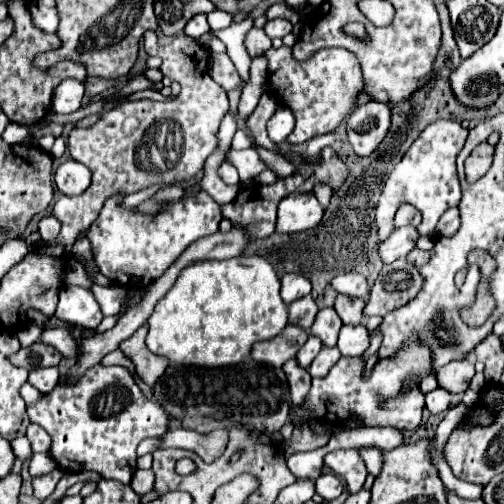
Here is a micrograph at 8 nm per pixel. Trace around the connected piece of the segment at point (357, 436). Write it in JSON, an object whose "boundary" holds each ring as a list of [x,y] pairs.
{"boundary":[[[372,426],[372,428],[356,428],[356,430],[340,430],[332,434],[330,442],[324,446],[324,452],[332,452],[338,448],[380,448],[394,450],[404,440],[402,430],[392,426]]]}

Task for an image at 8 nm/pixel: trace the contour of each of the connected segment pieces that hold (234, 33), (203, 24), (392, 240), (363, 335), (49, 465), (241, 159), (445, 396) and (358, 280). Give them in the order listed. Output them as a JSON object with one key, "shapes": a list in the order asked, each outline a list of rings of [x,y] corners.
{"shapes":[[[[244,20],[240,24],[230,24],[230,28],[224,28],[224,30],[216,32],[216,36],[226,44],[228,56],[234,62],[234,66],[240,72],[240,78],[244,82],[249,81],[250,62],[252,62],[252,58],[248,56],[248,52],[244,48],[244,36],[250,28],[252,28],[252,20]]],[[[196,14],[196,16],[186,24],[186,28],[184,28],[184,32],[186,32],[188,36],[192,36],[192,38],[198,38],[198,36],[206,34],[208,30],[210,30],[210,26],[208,26],[208,22],[206,22],[206,14]]],[[[404,226],[404,228],[396,228],[388,240],[384,240],[380,244],[380,258],[384,260],[384,264],[390,264],[398,258],[406,258],[410,250],[416,248],[420,234],[418,228],[414,226]]],[[[342,326],[338,350],[342,356],[360,356],[370,344],[370,334],[364,326]]],[[[34,454],[30,458],[30,464],[28,464],[28,472],[30,472],[32,478],[44,476],[44,474],[52,472],[54,468],[58,468],[58,464],[52,460],[50,454]]],[[[230,148],[228,154],[226,154],[226,160],[230,164],[234,164],[240,180],[250,180],[250,178],[258,176],[266,168],[262,164],[262,160],[258,158],[254,148],[248,148],[248,150],[234,150],[234,148]]],[[[436,388],[430,394],[426,394],[426,408],[430,410],[430,414],[446,412],[448,406],[450,406],[450,394],[446,390]]],[[[348,272],[348,274],[340,274],[332,280],[332,288],[338,294],[346,294],[346,296],[356,296],[356,298],[364,298],[368,294],[368,284],[366,278],[362,274],[356,272]]]]}

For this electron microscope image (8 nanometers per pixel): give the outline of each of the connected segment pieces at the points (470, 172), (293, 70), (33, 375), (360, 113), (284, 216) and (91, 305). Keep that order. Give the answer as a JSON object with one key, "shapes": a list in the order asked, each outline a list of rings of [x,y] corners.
{"shapes":[[[[480,144],[470,152],[468,162],[466,162],[466,180],[468,182],[476,182],[480,176],[484,176],[484,172],[488,172],[488,168],[492,164],[492,152],[494,152],[492,144]]],[[[288,46],[270,48],[268,58],[268,84],[272,94],[278,96],[288,108],[292,108],[296,126],[288,136],[288,142],[300,144],[314,136],[332,132],[350,112],[352,104],[360,96],[364,86],[358,58],[344,48],[324,48],[308,62],[296,62]]],[[[40,368],[40,370],[32,370],[28,376],[28,382],[38,388],[42,394],[48,394],[54,390],[54,386],[60,382],[58,376],[58,368]]],[[[366,102],[350,114],[346,124],[354,152],[358,156],[370,156],[380,146],[392,124],[390,106],[384,102]]],[[[290,194],[278,206],[276,232],[304,232],[318,226],[322,214],[324,210],[314,194]]],[[[64,286],[60,292],[60,302],[56,308],[56,318],[78,324],[80,328],[94,330],[104,314],[94,294],[82,286]]]]}

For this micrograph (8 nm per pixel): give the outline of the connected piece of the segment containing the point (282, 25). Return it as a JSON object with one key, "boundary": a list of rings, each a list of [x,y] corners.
{"boundary":[[[276,18],[276,20],[266,22],[264,32],[266,32],[268,38],[284,38],[288,32],[292,32],[292,24],[282,20],[282,18]]]}

